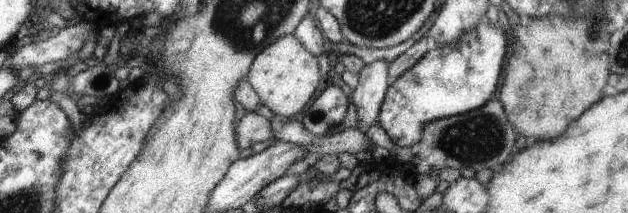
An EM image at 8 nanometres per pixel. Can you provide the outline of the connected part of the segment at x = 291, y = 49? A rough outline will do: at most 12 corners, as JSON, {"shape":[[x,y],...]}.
{"shape":[[295,34],[256,55],[246,81],[261,103],[298,117],[320,85]]}

